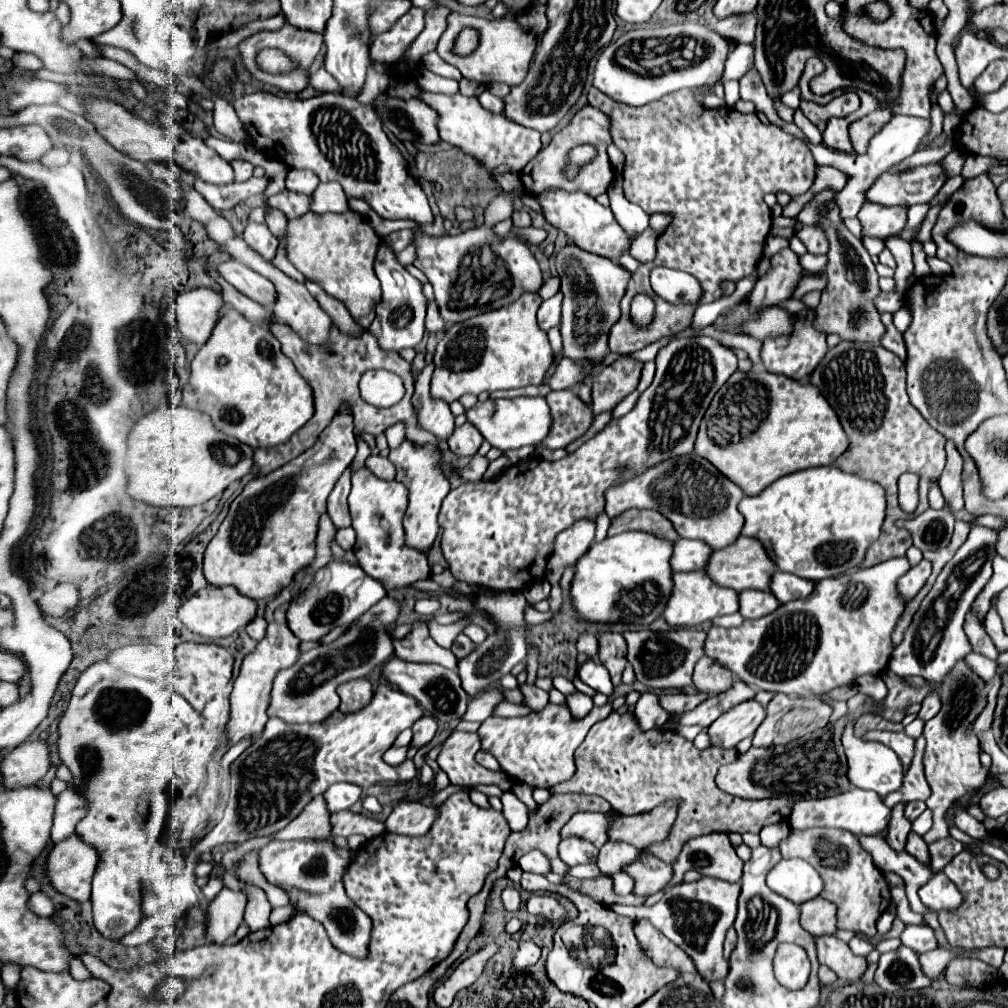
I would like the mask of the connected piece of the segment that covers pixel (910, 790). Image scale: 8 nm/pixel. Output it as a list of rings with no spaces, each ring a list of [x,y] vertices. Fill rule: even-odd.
[[[923,735],[915,740],[915,754],[912,758],[911,766],[904,776],[902,788],[898,792],[886,795],[883,800],[887,806],[896,806],[900,802],[910,802],[910,800],[926,800],[930,796],[930,786],[924,773],[923,756],[926,741]]]

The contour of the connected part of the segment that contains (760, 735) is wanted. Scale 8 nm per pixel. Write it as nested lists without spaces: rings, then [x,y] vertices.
[[[774,694],[770,704],[766,706],[766,720],[754,734],[754,746],[772,746],[772,744],[786,744],[792,740],[798,740],[818,728],[824,728],[828,724],[828,718],[832,714],[832,708],[818,698],[788,698],[782,694]]]

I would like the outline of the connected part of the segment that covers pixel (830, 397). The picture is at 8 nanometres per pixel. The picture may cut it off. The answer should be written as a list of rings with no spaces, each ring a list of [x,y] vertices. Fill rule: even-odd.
[[[840,340],[840,344],[826,352],[822,364],[814,368],[810,382],[818,386],[822,396],[836,410],[850,438],[850,448],[836,460],[836,466],[860,478],[878,480],[878,484],[882,484],[886,490],[888,516],[880,538],[868,550],[862,566],[874,566],[890,558],[906,556],[906,550],[912,546],[912,536],[908,530],[898,528],[896,522],[912,520],[912,516],[928,510],[928,492],[932,484],[938,482],[946,462],[946,438],[930,428],[930,424],[926,424],[920,412],[910,404],[906,394],[904,362],[880,344],[854,344]],[[904,472],[914,472],[920,476],[920,504],[912,514],[906,514],[898,506],[898,478]]]

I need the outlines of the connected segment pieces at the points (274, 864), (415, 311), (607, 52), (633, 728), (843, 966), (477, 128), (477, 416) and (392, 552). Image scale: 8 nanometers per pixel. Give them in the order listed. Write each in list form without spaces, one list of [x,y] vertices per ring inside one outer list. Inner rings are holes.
[[[320,838],[304,840],[276,840],[260,850],[260,870],[266,880],[286,890],[290,904],[298,914],[306,914],[318,920],[330,938],[330,942],[344,954],[364,958],[370,944],[370,918],[348,896],[344,888],[320,888]]]
[[[382,238],[374,262],[376,276],[382,284],[382,300],[376,306],[376,318],[370,332],[378,338],[380,346],[386,350],[400,352],[402,348],[414,348],[424,336],[424,316],[426,316],[426,296],[422,294],[422,284],[408,274],[408,270],[396,260],[396,252]]]
[[[678,24],[678,26],[666,26],[666,28],[656,28],[656,30],[630,30],[626,34],[622,34],[618,40],[610,42],[598,56],[596,60],[596,68],[594,68],[594,80],[592,84],[604,92],[606,96],[614,98],[616,102],[622,104],[630,104],[630,106],[644,106],[650,104],[666,94],[672,94],[676,90],[683,88],[694,89],[704,84],[711,85],[720,80],[722,72],[724,72],[724,62],[726,62],[726,50],[728,44],[726,40],[708,30],[706,26],[700,24]],[[668,36],[686,36],[686,38],[694,38],[696,42],[704,44],[704,58],[698,64],[692,64],[688,68],[680,68],[680,70],[672,70],[660,76],[650,76],[650,74],[642,74],[640,66],[630,66],[630,62],[634,64],[634,60],[630,58],[630,44],[634,40],[648,40],[648,38],[668,38]]]
[[[612,712],[606,720],[590,728],[586,740],[576,750],[576,772],[570,780],[550,788],[550,794],[596,794],[610,802],[618,814],[640,814],[652,810],[666,800],[682,800],[670,838],[648,846],[652,856],[674,864],[682,844],[698,834],[708,832],[760,832],[766,824],[782,822],[792,812],[792,802],[782,798],[746,800],[722,792],[716,786],[716,770],[722,764],[736,760],[736,750],[710,746],[706,750],[694,748],[694,744],[682,738],[676,730],[656,728],[642,732],[632,712]]]
[[[816,936],[814,944],[820,964],[834,970],[840,980],[854,982],[866,972],[866,960],[852,954],[848,944],[844,944],[836,936]]]
[[[420,90],[418,94],[420,100],[424,100],[426,104],[430,104],[430,108],[434,108],[438,112],[438,134],[444,142],[464,150],[466,154],[472,154],[476,156],[486,168],[496,168],[500,164],[511,167],[512,172],[520,172],[540,150],[540,134],[536,130],[530,130],[530,128],[524,128],[524,126],[518,126],[510,120],[506,120],[506,116],[494,116],[490,112],[486,112],[480,104],[478,104],[478,98],[468,98],[468,96],[462,96],[462,94],[434,94],[434,92],[426,92],[426,90]]]
[[[522,396],[522,398],[514,398],[514,400],[502,398],[502,400],[492,400],[490,404],[476,404],[474,408],[470,408],[466,412],[466,416],[468,416],[468,422],[472,422],[492,446],[502,450],[501,456],[489,464],[483,480],[492,480],[511,466],[510,461],[505,456],[507,450],[522,448],[522,446],[536,446],[548,436],[548,432],[552,428],[550,406],[546,404],[546,398],[542,398],[542,396],[534,396],[534,398]]]
[[[362,468],[356,474],[352,474],[352,492],[348,496],[348,506],[350,506],[350,516],[352,516],[352,528],[358,534],[356,546],[354,546],[354,554],[356,554],[358,562],[360,562],[360,568],[368,576],[380,580],[386,590],[404,588],[404,586],[408,586],[408,584],[412,584],[416,580],[430,578],[430,566],[428,566],[426,554],[424,552],[418,552],[418,550],[414,550],[410,546],[406,546],[406,542],[404,542],[402,518],[404,518],[406,504],[408,504],[408,490],[402,488],[400,482],[376,478],[368,468]]]

